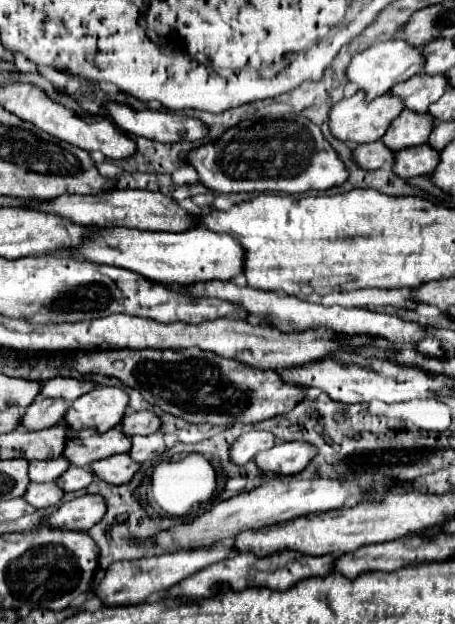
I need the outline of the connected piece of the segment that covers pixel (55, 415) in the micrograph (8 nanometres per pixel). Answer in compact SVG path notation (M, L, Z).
M38 397L26 411L22 427L24 429L46 429L64 419L70 403L60 397Z

